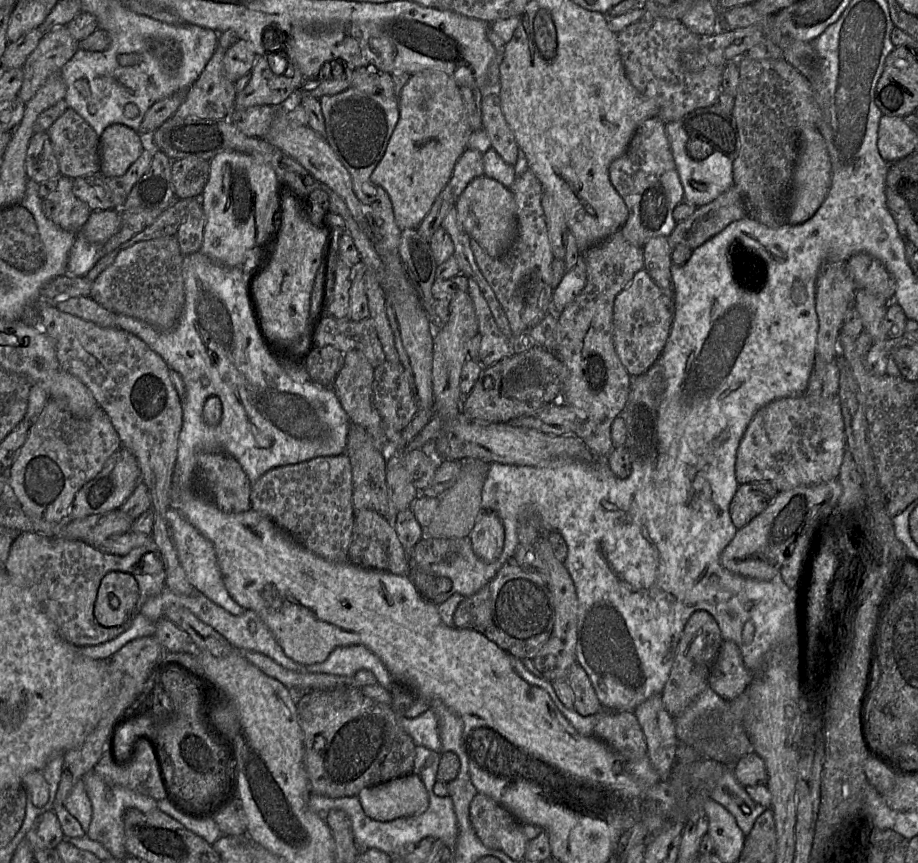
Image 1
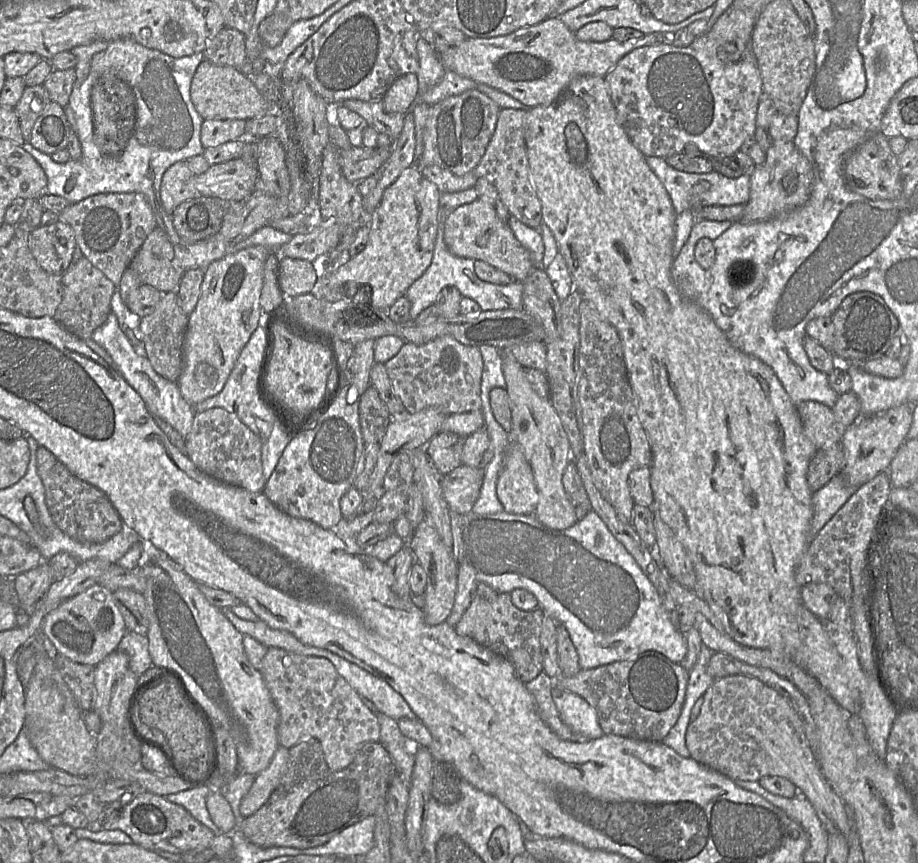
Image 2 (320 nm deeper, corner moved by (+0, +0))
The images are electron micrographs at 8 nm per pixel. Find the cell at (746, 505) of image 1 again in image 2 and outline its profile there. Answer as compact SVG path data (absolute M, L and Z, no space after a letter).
M841 441L818 449L810 460L807 483L812 492L825 486L844 468L845 455Z

